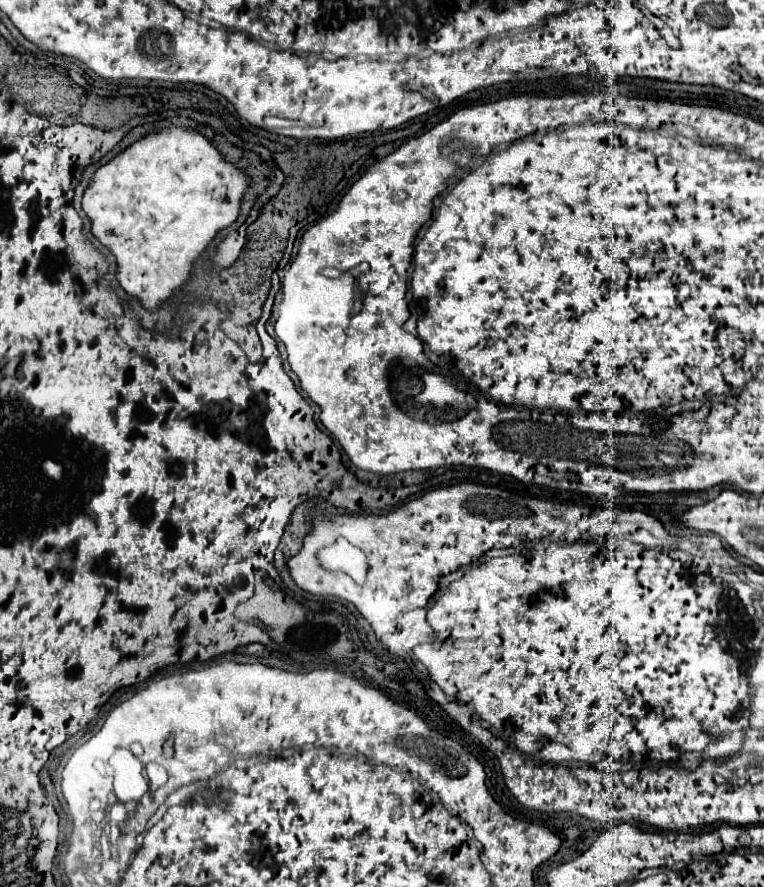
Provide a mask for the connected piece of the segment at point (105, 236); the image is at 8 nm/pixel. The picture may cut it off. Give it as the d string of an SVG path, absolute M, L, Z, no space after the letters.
M166 127L166 129L160 129L160 131L152 131L148 135L144 135L142 139L134 141L130 147L126 147L122 153L118 153L114 159L110 159L110 163L98 167L92 175L92 181L90 185L86 187L84 191L84 197L82 197L82 211L86 213L86 217L90 219L90 231L92 235L114 255L116 259L116 281L120 283L120 287L130 295L130 297L136 297L144 309L148 311L154 311L158 309L162 303L166 303L174 291L178 291L182 285L186 285L190 279L192 279L192 269L194 269L194 263L196 259L206 251L206 247L214 241L214 237L226 229L228 225L232 225L238 215L240 215L240 205L242 205L242 197L246 195L246 191L250 189L252 185L252 179L248 175L244 175L238 165L230 163L220 151L218 147L206 137L202 135L200 131L194 131L190 127Z

